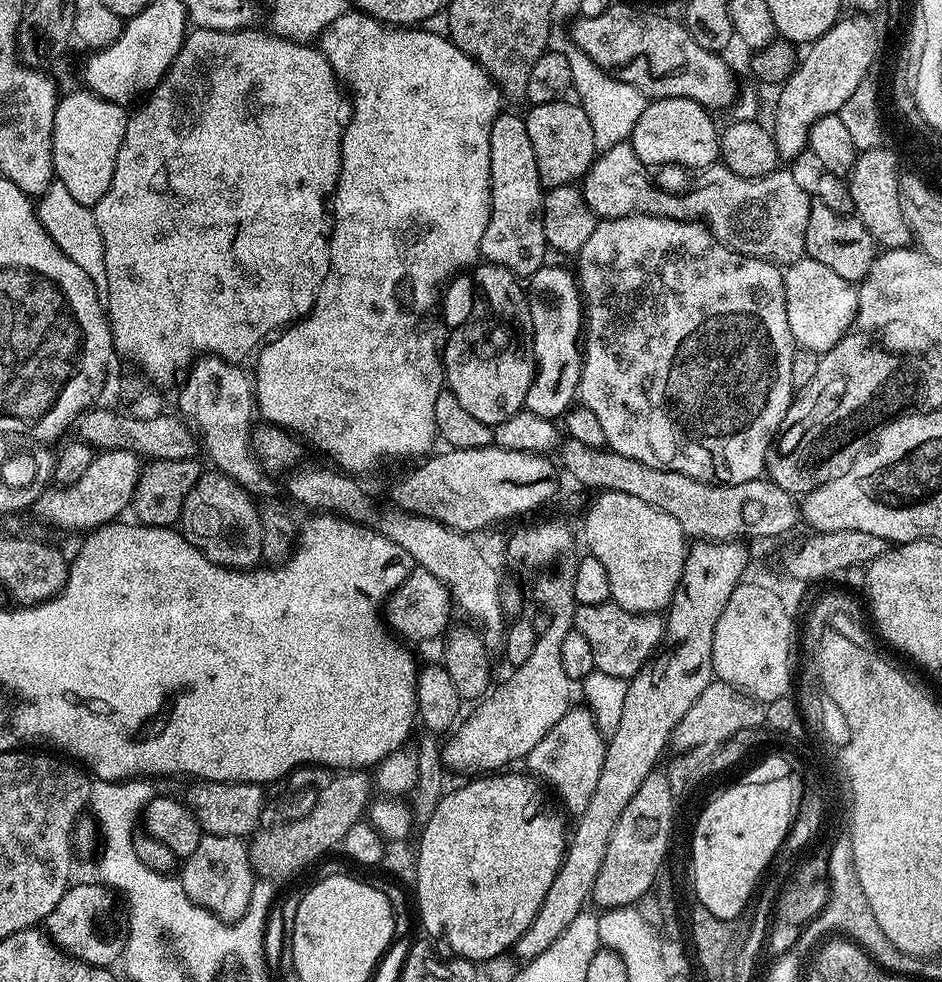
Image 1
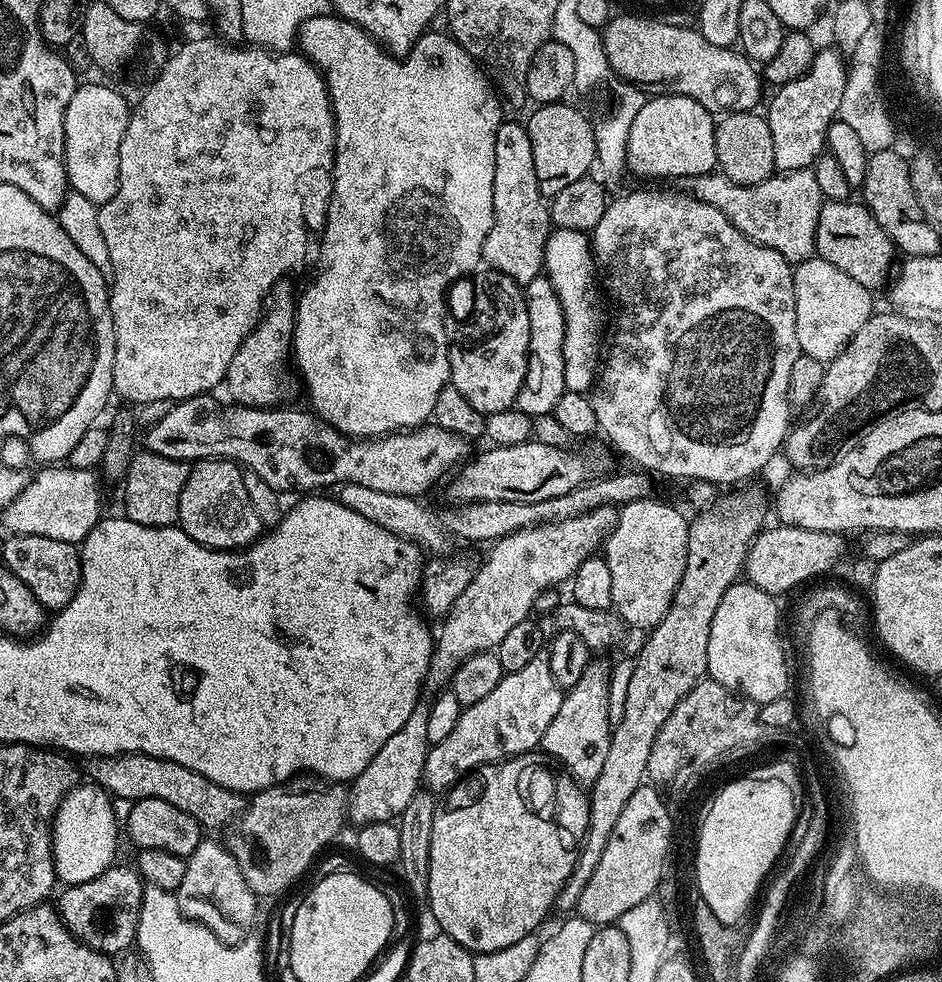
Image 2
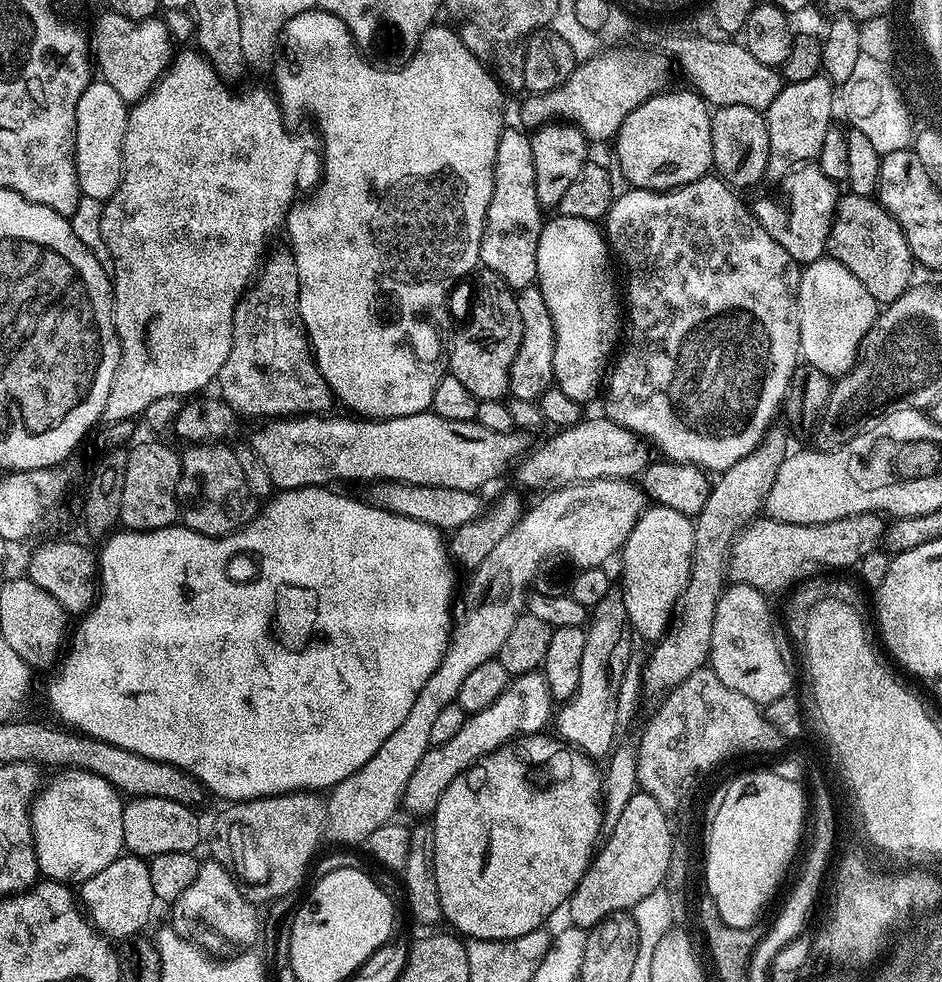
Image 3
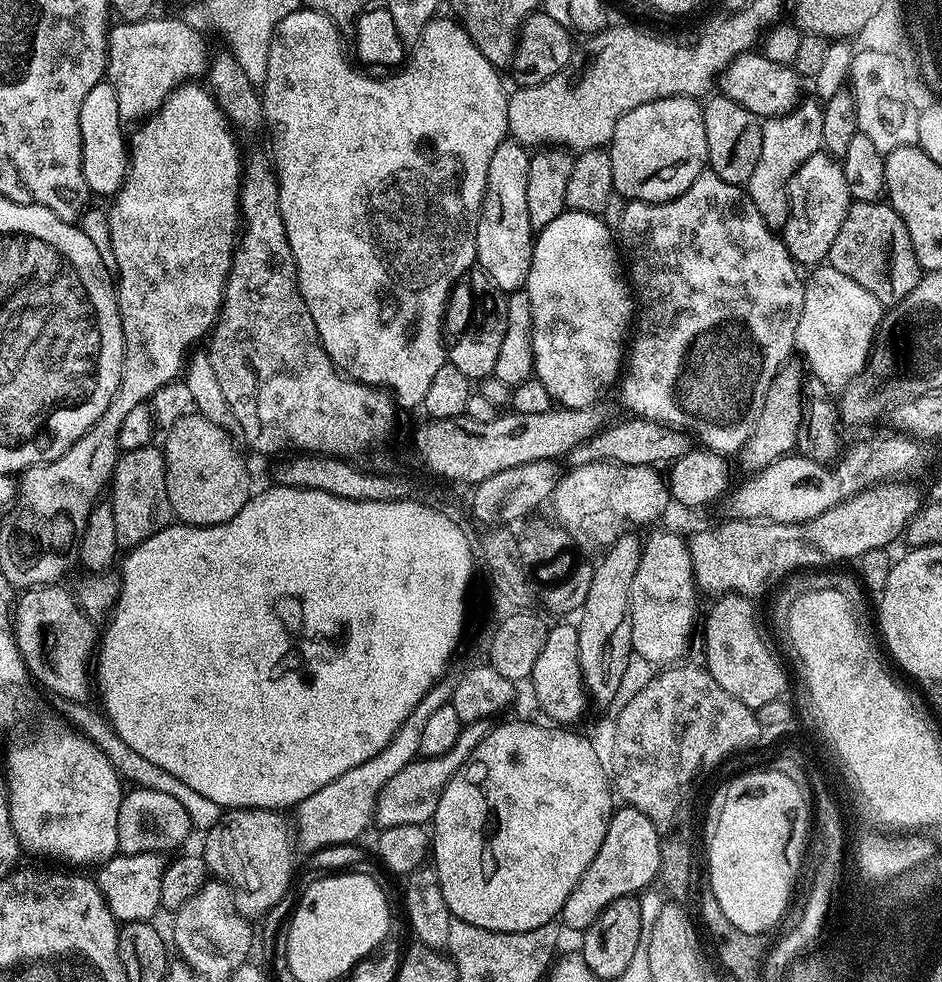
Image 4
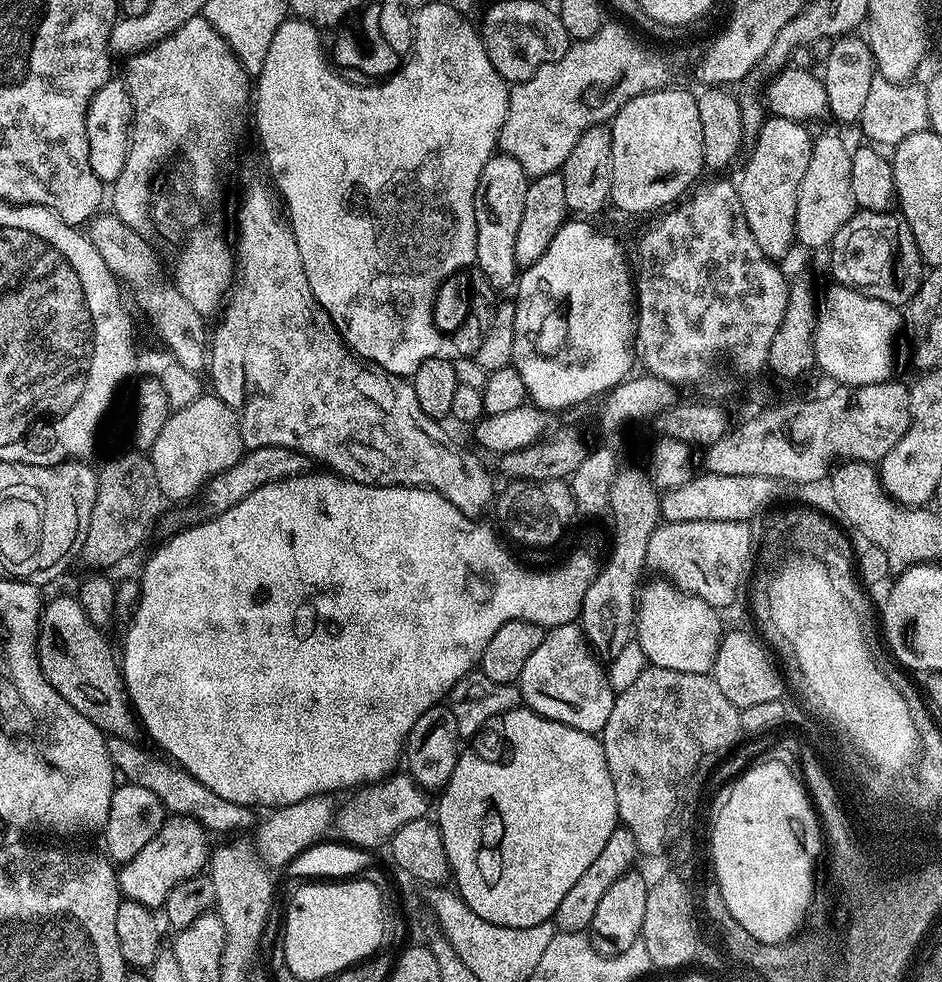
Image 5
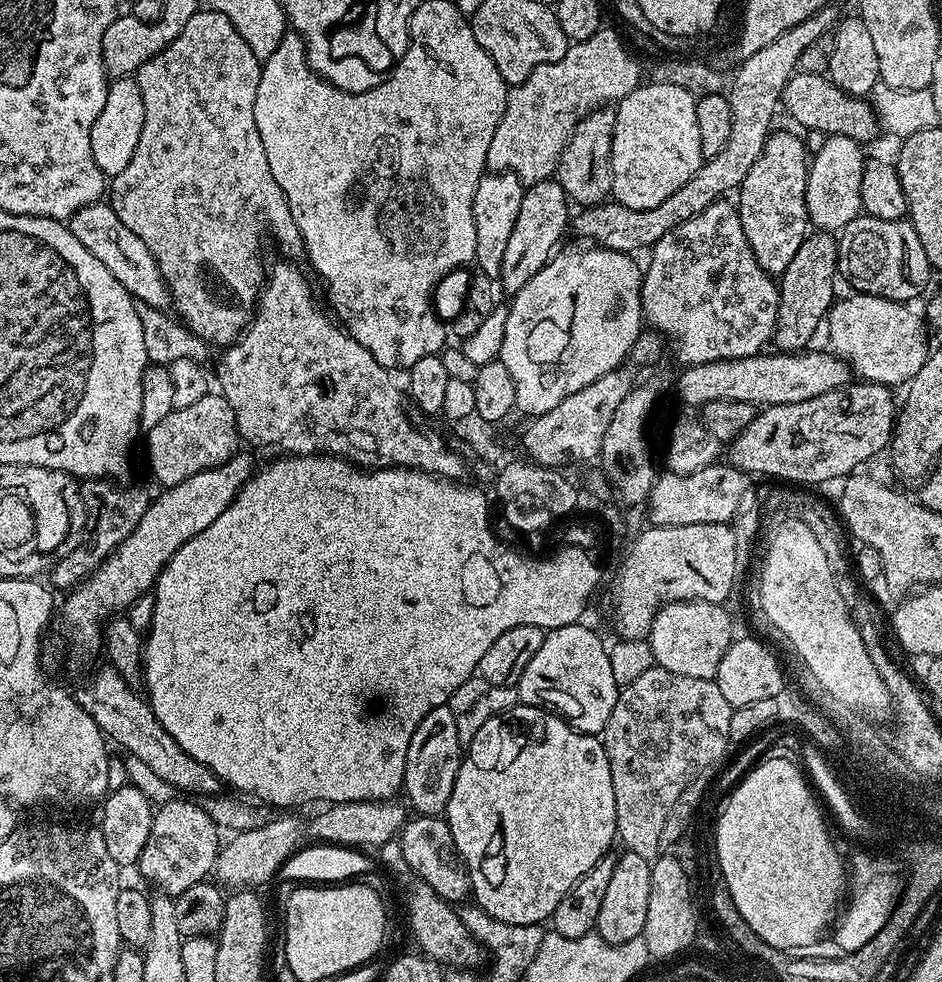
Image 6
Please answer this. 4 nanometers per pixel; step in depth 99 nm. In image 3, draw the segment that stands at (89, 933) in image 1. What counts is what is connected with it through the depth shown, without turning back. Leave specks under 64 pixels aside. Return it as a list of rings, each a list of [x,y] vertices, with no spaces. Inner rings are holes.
[[[121,854],[106,870],[98,870],[78,888],[78,900],[91,920],[96,931],[102,936],[119,942],[129,936],[138,936],[145,931],[152,907],[158,904],[154,886],[150,882],[148,860],[131,854]]]

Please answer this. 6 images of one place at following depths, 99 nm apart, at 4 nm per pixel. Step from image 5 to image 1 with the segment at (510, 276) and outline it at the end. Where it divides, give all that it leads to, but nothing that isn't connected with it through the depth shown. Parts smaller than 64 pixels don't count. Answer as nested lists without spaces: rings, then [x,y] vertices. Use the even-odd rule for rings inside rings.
[[[508,110],[501,111],[500,115],[496,117],[494,126],[490,126],[490,182],[492,183],[492,213],[490,214],[490,222],[486,226],[486,234],[482,234],[481,257],[487,263],[506,266],[506,270],[510,270],[517,278],[532,276],[539,268],[544,267],[546,263],[544,252],[547,253],[549,251],[546,234],[544,233],[544,194],[546,189],[540,180],[538,158],[534,156],[534,142],[530,142],[530,133],[526,130],[526,122],[523,115],[518,114],[518,116],[515,116],[514,113],[508,112]]]

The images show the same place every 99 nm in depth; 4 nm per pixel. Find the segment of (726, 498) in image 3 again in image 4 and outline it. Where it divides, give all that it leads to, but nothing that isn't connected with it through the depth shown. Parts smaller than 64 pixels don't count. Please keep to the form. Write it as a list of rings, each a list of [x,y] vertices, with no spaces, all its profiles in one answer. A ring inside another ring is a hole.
[[[796,358],[789,359],[788,363],[783,364],[778,370],[778,374],[774,374],[774,382],[770,382],[770,390],[766,390],[766,398],[762,398],[762,410],[758,410],[758,422],[754,422],[750,438],[746,438],[738,453],[738,459],[745,468],[745,473],[758,472],[761,468],[770,466],[775,460],[789,455],[796,448],[798,430],[804,421],[805,383],[805,365]]]

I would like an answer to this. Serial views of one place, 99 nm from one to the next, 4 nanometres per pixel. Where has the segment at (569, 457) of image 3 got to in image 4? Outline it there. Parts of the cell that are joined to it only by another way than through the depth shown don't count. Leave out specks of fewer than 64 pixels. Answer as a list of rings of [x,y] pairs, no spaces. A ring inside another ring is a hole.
[[[643,418],[627,419],[621,424],[613,423],[591,436],[571,452],[571,459],[576,464],[588,464],[592,460],[610,460],[615,464],[660,466],[663,460],[671,462],[682,458],[682,454],[686,454],[694,446],[693,437],[687,431],[674,428],[670,424],[659,424]]]

